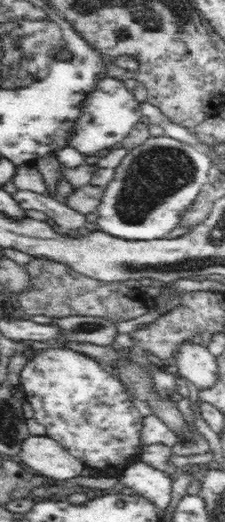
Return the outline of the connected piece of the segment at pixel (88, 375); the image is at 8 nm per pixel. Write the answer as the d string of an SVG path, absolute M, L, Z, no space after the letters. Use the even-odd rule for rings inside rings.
M57 348L45 350L41 354L35 354L29 364L23 368L21 374L21 386L25 388L27 402L35 408L35 420L45 426L47 438L55 440L59 446L63 446L71 456L79 458L85 466L95 468L101 474L107 474L111 478L121 478L123 470L137 462L137 458L143 454L147 444L143 442L143 420L145 416L135 406L131 396L127 394L125 386L119 382L115 374L111 374L105 366L101 366L97 360L91 360L91 356Z

